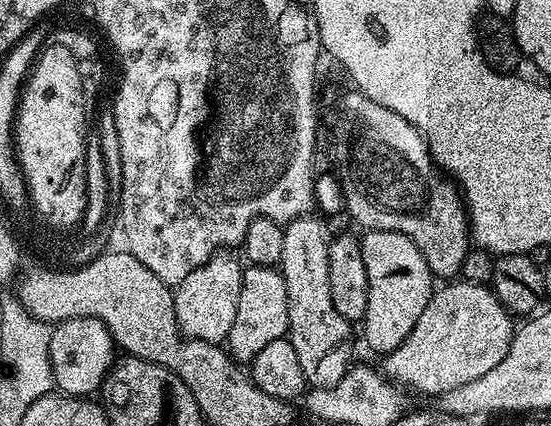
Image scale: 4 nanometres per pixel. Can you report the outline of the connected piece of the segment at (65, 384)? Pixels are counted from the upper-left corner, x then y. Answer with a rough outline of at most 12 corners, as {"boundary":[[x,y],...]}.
{"boundary":[[90,316],[51,331],[58,393],[89,398],[115,363],[113,336]]}

